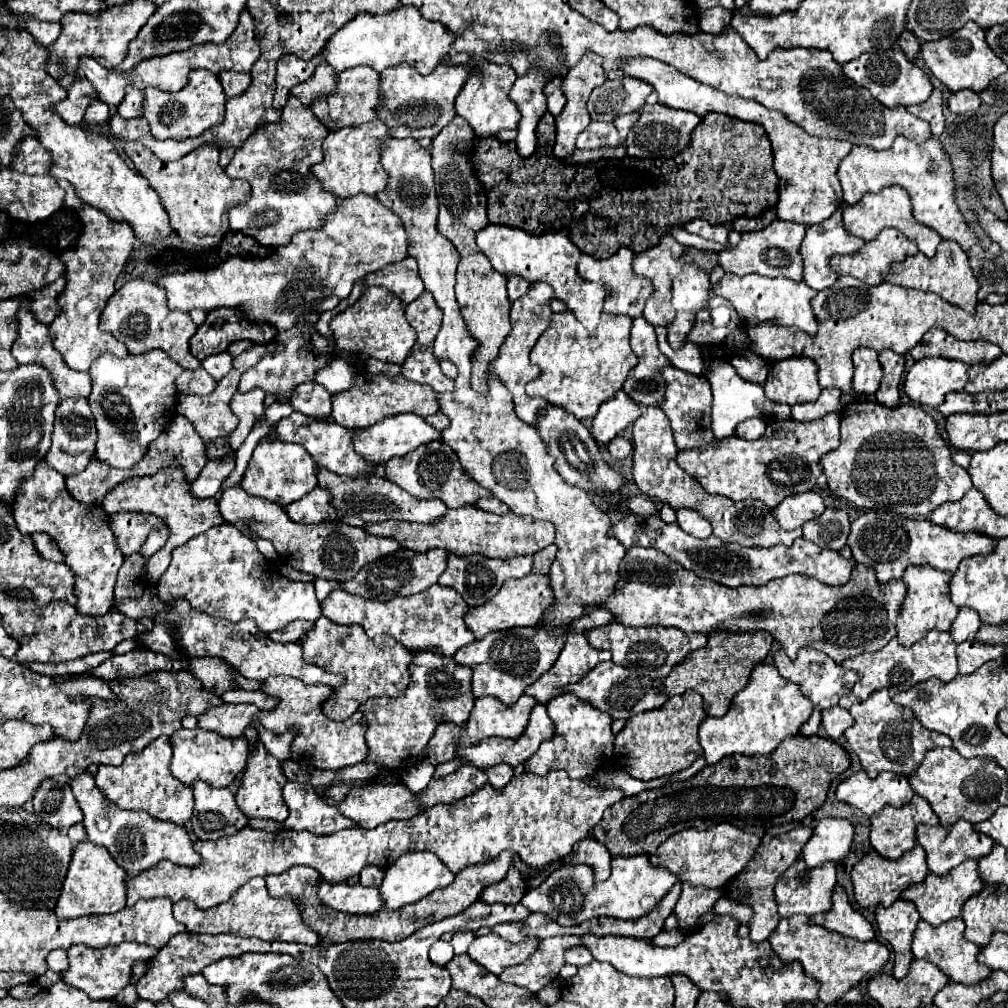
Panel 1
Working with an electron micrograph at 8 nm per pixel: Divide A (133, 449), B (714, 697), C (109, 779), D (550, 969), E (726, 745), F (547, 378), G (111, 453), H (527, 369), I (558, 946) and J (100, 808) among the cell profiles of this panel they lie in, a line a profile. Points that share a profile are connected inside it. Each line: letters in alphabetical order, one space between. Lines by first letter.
A G
B
C
D I
E
F
H
J

